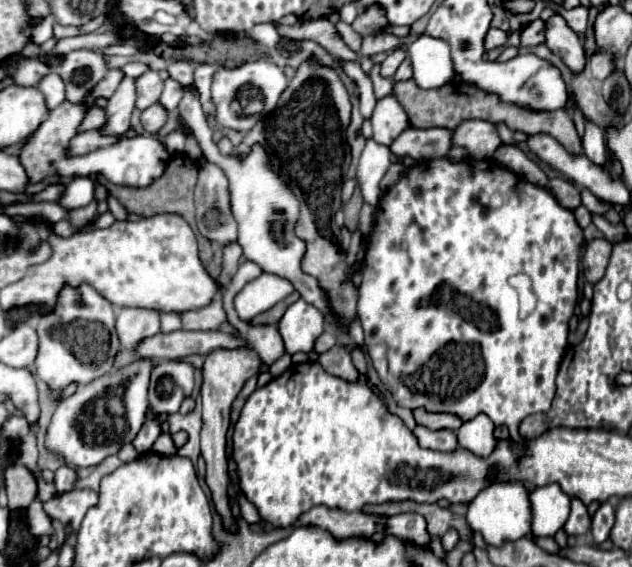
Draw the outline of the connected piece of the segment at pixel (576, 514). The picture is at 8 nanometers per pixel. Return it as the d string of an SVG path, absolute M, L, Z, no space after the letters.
M572 497L572 513L564 523L566 535L586 535L590 533L590 527L592 527L592 517L588 513L588 507L578 497Z

